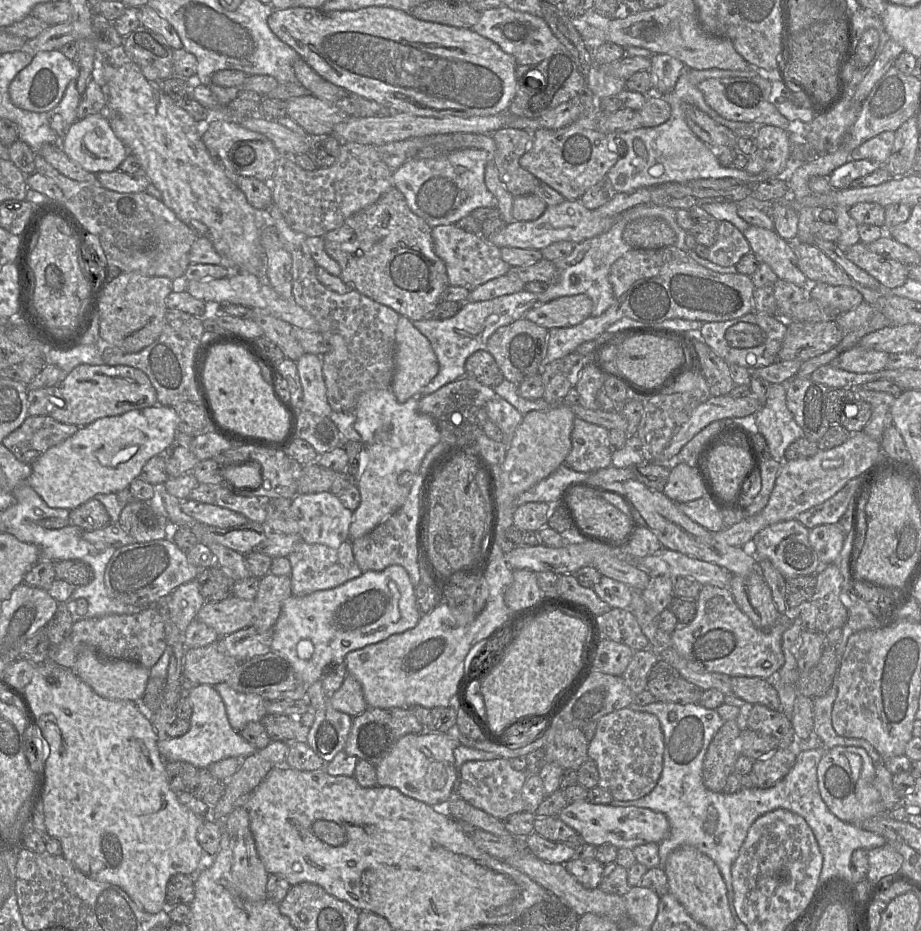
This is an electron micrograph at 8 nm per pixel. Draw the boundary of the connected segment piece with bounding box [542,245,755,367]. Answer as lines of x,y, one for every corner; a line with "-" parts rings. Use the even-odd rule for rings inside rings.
674,245
659,249
631,249
611,265
609,282
612,286
614,299
612,305
602,315
589,316
575,326
548,330
546,354
542,360
542,367
575,352
579,345
596,339
610,325
624,317
645,323
645,325
651,325
652,323
673,318
697,320
700,322
725,321
741,317
753,311
753,292
755,286
750,276
738,272
721,274
709,270
696,263
685,252

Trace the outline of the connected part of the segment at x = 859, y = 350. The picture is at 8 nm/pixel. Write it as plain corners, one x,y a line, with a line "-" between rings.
856,345
834,358
830,365
853,373
873,373
886,367
889,354

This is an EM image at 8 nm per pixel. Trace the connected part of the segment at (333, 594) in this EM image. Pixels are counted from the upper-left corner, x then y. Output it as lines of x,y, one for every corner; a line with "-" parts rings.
392,565
383,571
363,572
359,577
333,589
316,591
305,596
291,595
283,602
281,614
273,628
271,651
290,663
307,693
308,687
322,680
325,672
343,662
348,653
414,628
421,616
415,587
408,572
402,566

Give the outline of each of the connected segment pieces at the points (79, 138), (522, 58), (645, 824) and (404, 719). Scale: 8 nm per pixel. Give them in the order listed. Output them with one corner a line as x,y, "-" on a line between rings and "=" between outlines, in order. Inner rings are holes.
101,113
76,120
62,137
61,148
72,161
94,174
118,170
119,165
131,154
=
505,5
481,12
472,30
497,44
502,51
513,56
520,66
539,64
561,45
543,18
512,10
=
584,800
568,803
558,814
558,817
580,835
582,842
594,846
611,844
618,849
628,848
633,850
639,845
659,844
670,832
670,824
665,814
649,808
591,804
=
367,708
363,713
353,717
344,752
377,766
402,736
424,731
424,726
408,709

